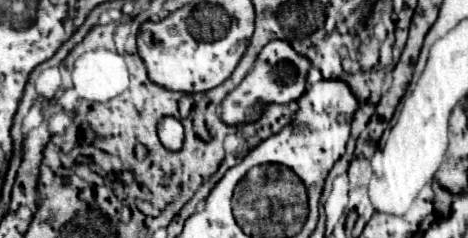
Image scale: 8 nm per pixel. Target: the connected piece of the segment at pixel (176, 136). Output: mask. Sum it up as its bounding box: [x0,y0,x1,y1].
[158,116,184,152]

